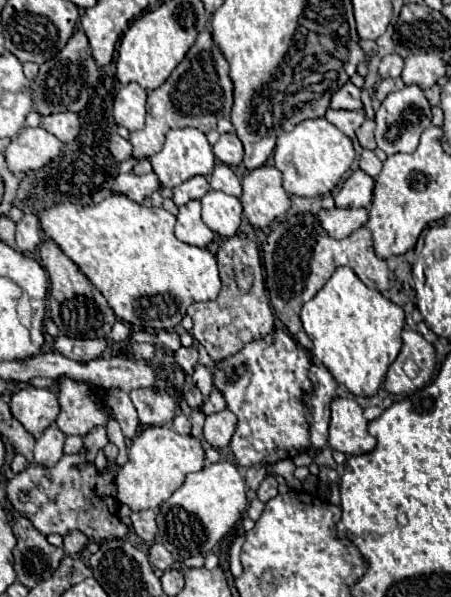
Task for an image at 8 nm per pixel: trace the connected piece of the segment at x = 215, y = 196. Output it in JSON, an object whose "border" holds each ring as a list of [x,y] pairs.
{"border":[[[209,190],[201,198],[201,218],[219,236],[235,236],[241,224],[241,202],[235,196],[221,194],[219,190]]]}

